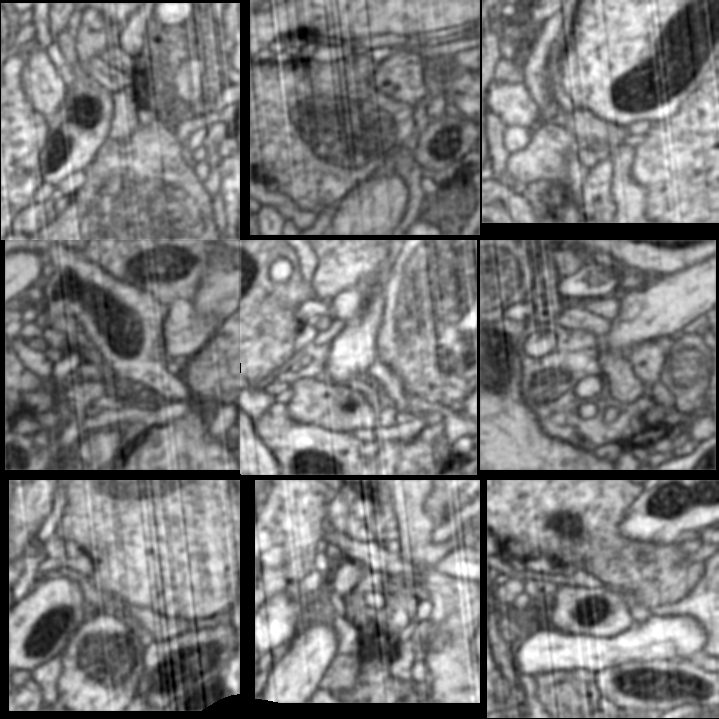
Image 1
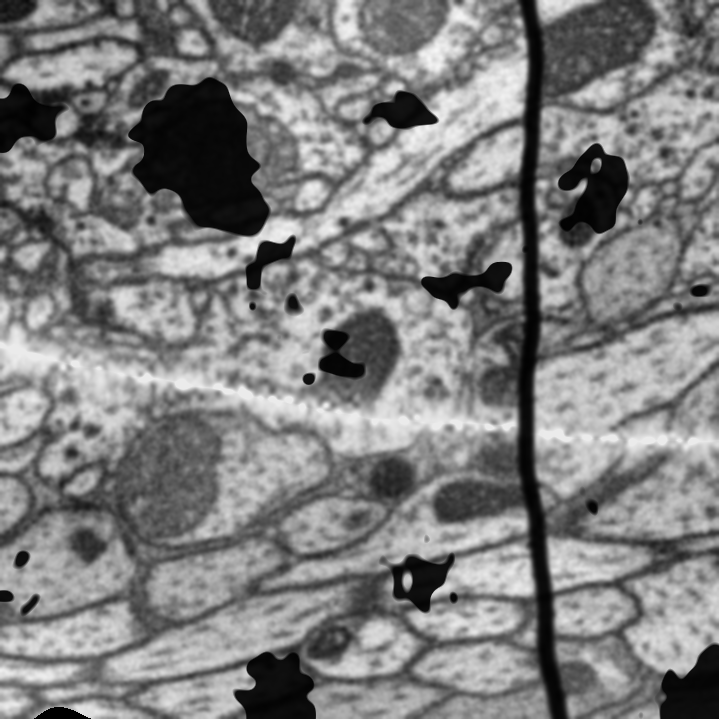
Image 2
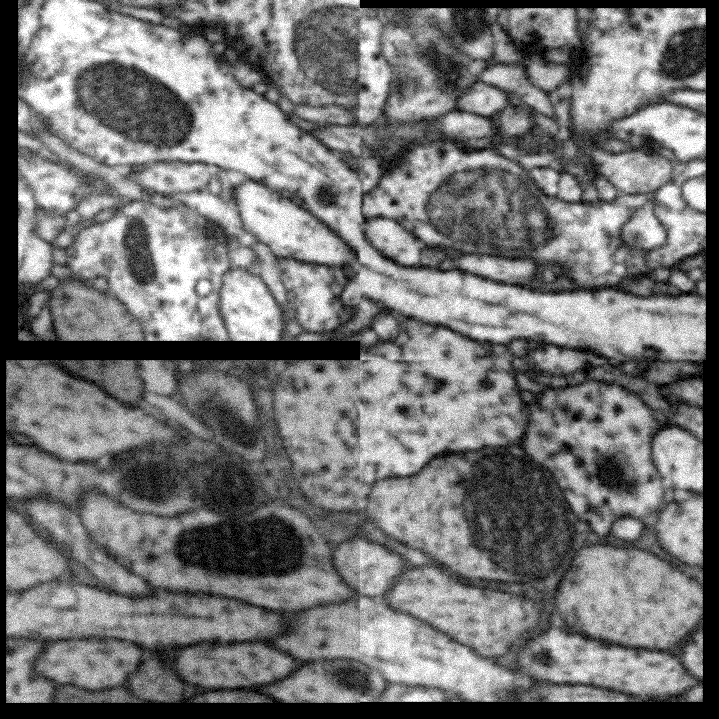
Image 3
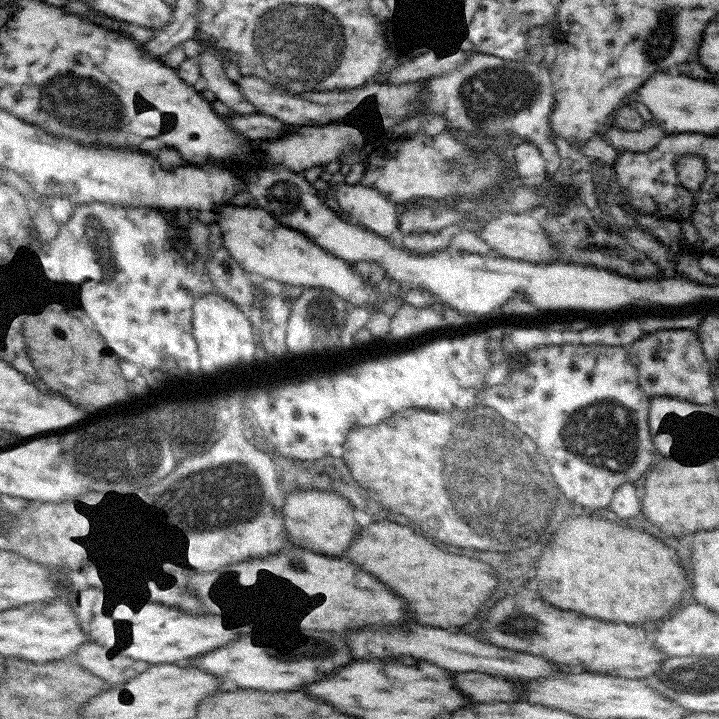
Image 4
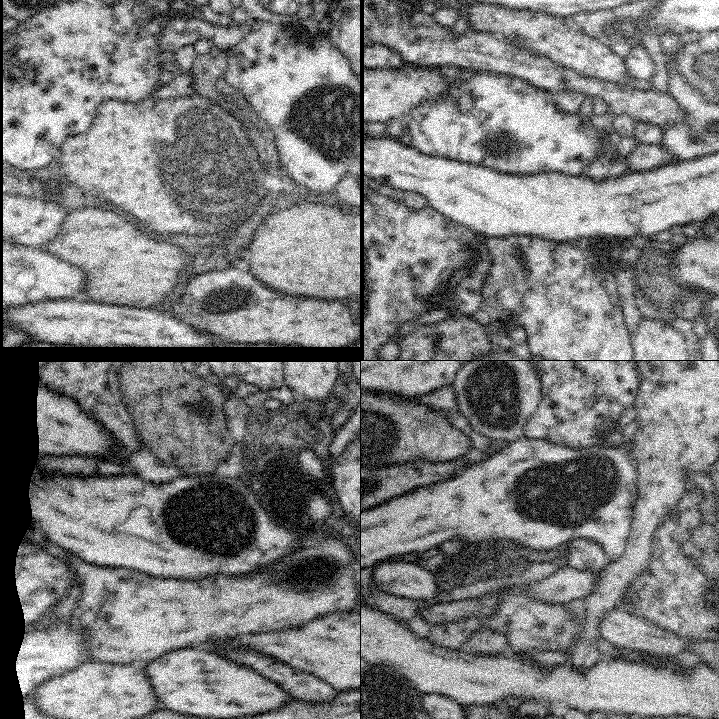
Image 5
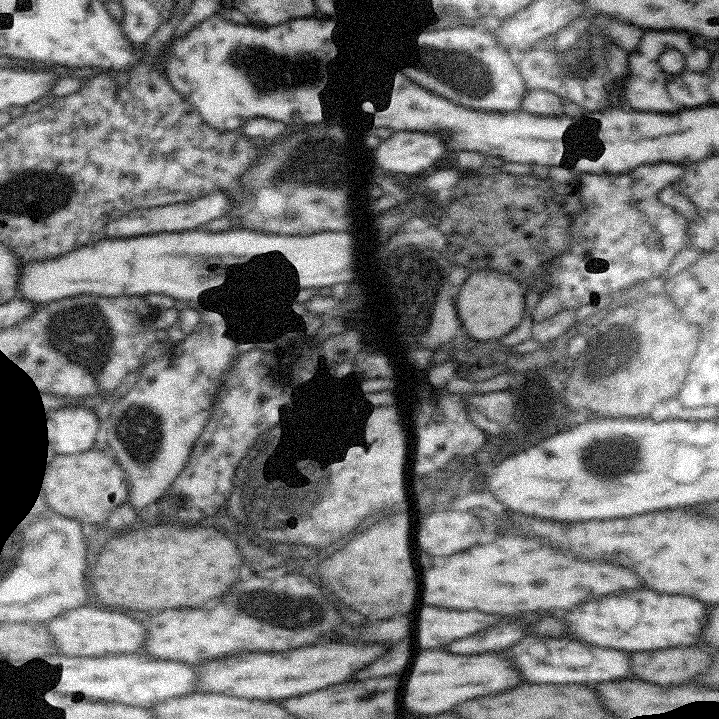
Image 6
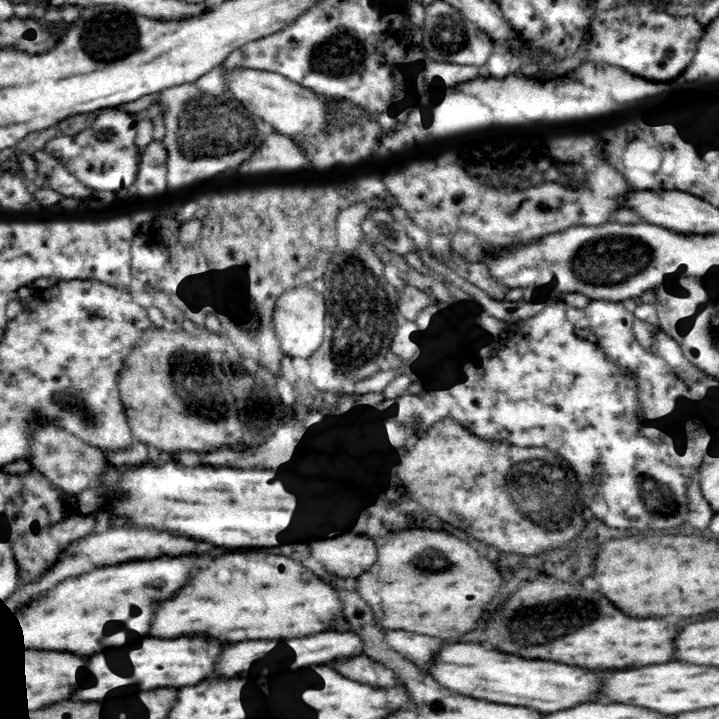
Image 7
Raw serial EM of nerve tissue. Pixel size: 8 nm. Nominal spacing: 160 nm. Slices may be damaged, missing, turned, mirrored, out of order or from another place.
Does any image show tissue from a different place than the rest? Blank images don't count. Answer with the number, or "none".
1

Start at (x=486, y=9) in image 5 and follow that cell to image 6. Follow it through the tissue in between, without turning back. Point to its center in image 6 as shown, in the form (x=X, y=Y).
(x=546, y=16)

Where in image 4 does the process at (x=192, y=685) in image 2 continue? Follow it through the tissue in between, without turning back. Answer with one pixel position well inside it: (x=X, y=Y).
(x=395, y=694)

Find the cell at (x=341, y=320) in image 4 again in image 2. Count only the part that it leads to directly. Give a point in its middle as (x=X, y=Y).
(x=369, y=239)

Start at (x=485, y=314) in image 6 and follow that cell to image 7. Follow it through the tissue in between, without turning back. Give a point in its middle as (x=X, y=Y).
(x=299, y=321)

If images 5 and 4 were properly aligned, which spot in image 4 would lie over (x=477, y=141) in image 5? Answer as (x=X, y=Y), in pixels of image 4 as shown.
(x=48, y=94)

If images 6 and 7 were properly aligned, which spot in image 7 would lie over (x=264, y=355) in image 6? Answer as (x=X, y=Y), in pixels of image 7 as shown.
(x=565, y=360)

